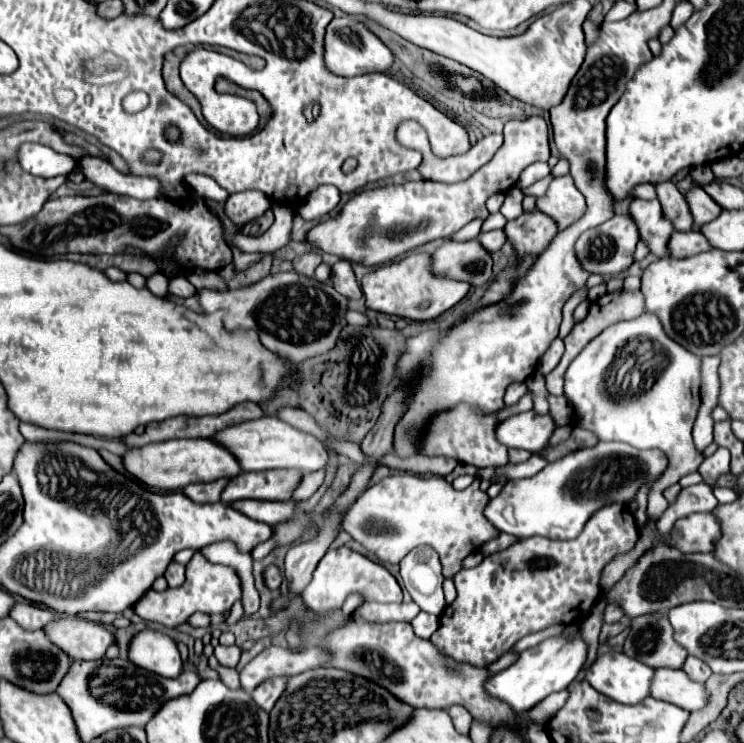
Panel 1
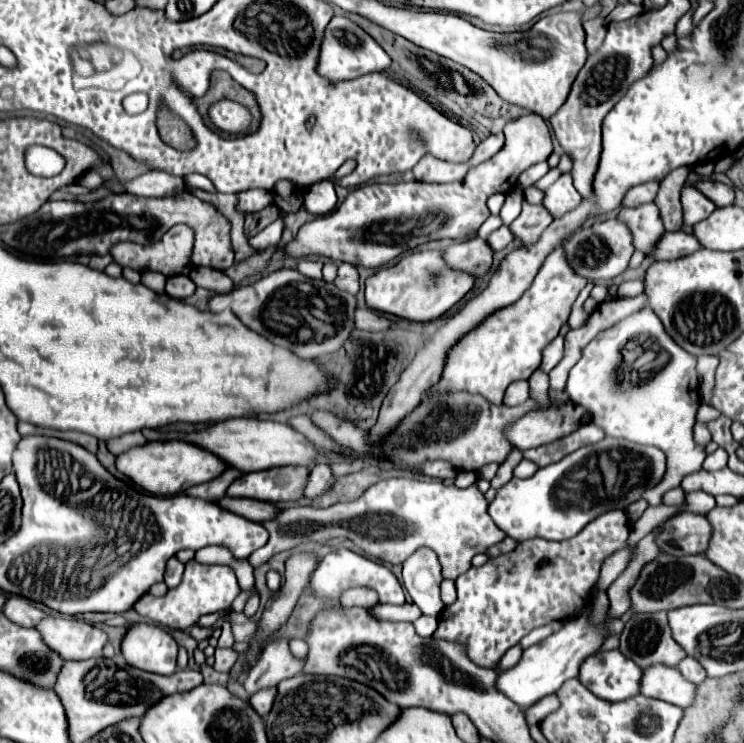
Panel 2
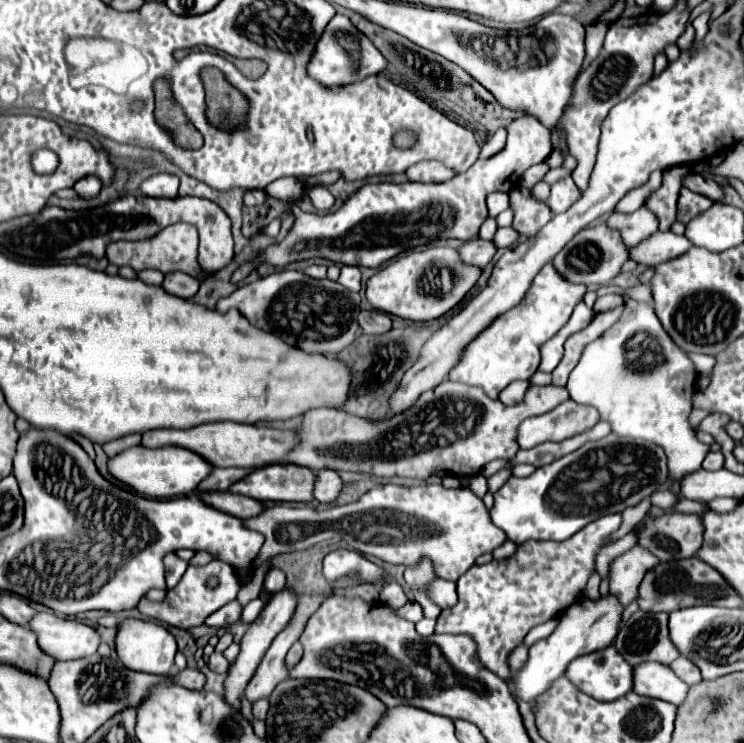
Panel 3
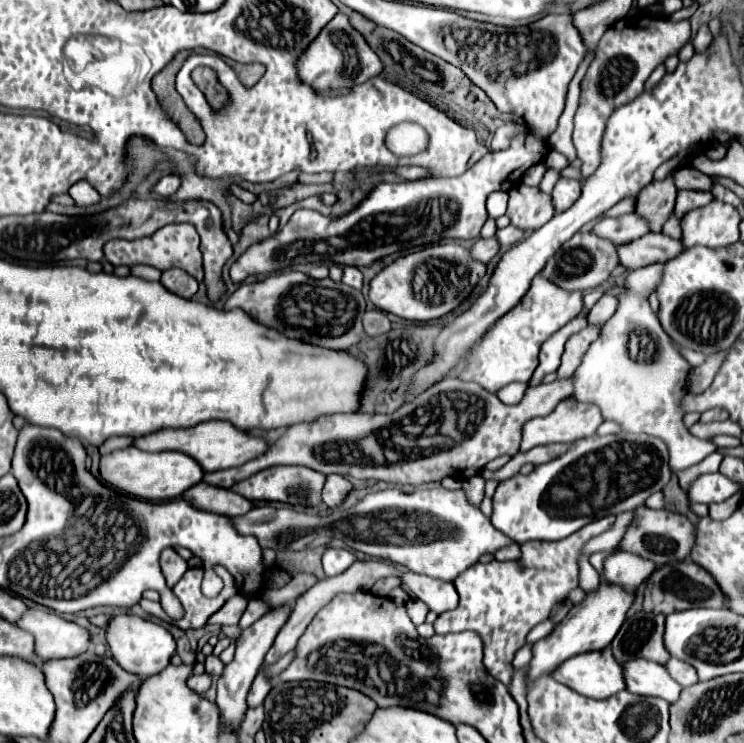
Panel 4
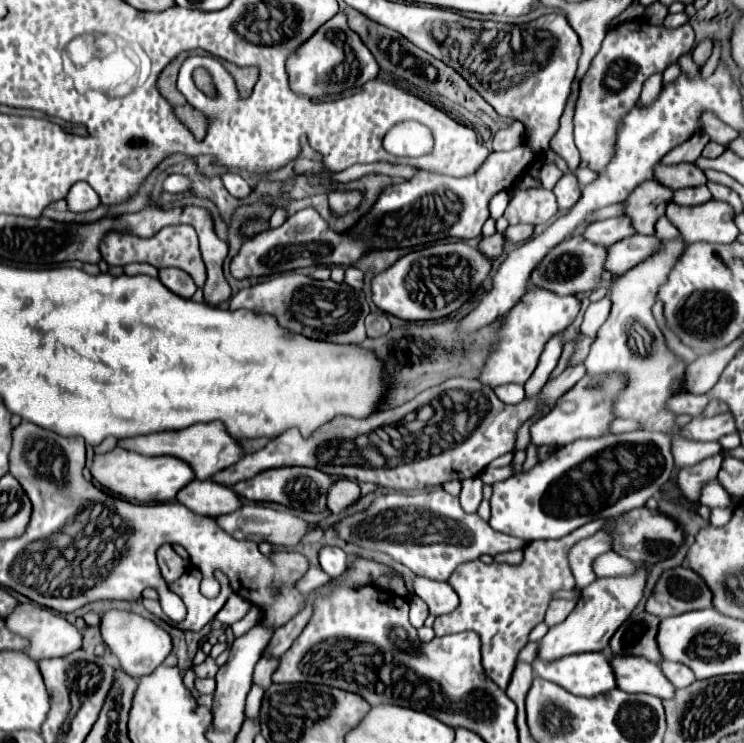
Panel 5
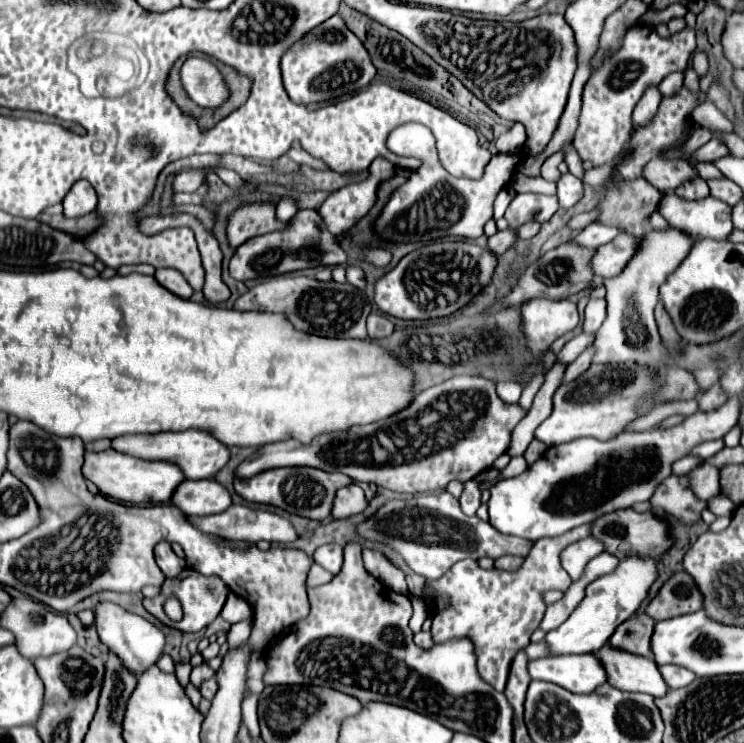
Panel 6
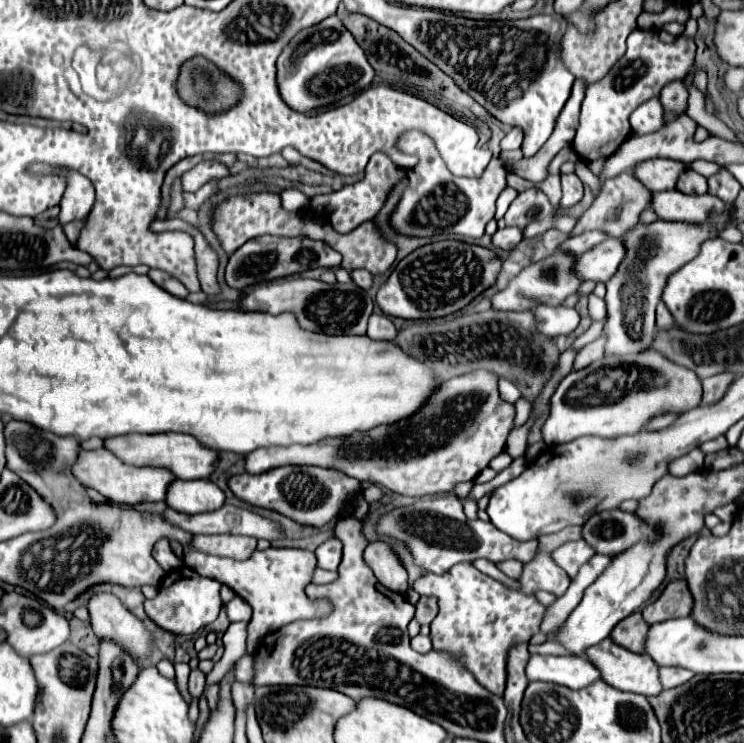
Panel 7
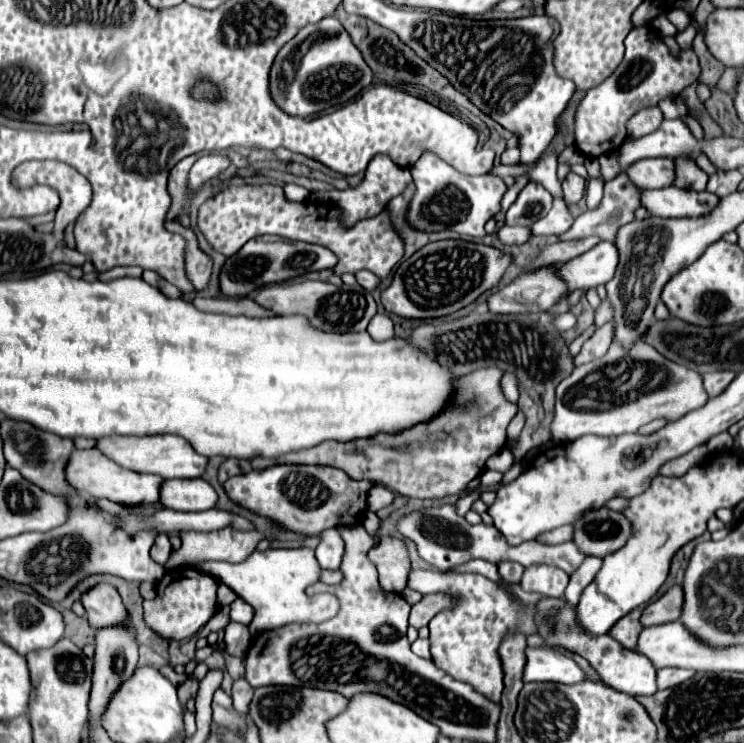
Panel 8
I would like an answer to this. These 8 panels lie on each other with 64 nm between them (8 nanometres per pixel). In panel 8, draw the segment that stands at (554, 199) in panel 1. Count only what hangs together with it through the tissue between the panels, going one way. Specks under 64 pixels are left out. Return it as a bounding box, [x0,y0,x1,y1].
[562,174,586,206]

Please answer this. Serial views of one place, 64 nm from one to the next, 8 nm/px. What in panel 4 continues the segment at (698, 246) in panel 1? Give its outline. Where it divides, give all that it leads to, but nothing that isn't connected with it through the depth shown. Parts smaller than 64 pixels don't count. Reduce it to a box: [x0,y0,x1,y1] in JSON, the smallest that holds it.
[620,232,684,270]

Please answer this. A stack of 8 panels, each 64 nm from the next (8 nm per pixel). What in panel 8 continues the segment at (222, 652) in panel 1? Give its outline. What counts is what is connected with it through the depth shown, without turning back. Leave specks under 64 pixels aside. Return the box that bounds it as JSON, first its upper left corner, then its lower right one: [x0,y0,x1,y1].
[178,676,200,704]

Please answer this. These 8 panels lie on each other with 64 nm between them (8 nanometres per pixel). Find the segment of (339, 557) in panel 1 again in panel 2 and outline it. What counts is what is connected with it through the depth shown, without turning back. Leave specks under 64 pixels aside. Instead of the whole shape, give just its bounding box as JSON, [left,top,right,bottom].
[310,548,404,604]

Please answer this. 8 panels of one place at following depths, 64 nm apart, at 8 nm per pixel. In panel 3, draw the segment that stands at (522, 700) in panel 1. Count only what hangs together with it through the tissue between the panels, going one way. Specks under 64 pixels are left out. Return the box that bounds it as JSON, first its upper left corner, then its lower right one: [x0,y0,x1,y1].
[506,596,622,702]

